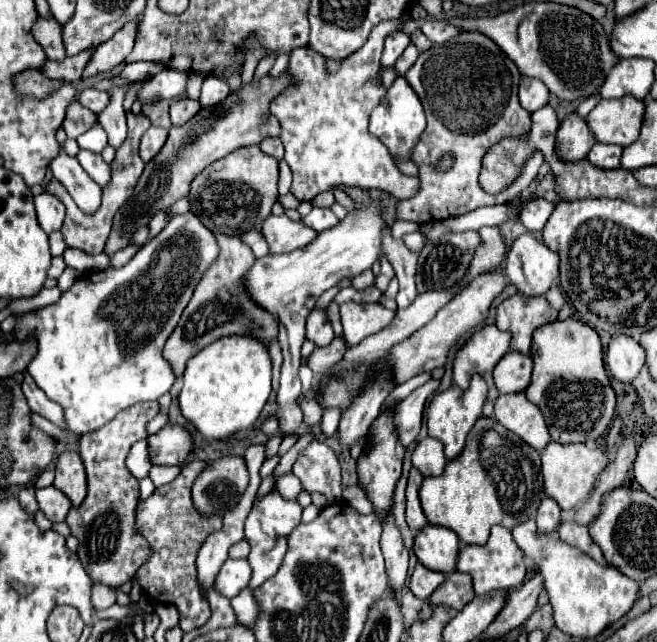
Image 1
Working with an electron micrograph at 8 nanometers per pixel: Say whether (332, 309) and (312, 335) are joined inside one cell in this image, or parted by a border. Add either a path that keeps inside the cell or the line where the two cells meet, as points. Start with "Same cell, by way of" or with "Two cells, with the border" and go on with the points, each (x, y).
Two cells, with the border (325, 308), (327, 318), (330, 320), (330, 323), (332, 324), (335, 335)

